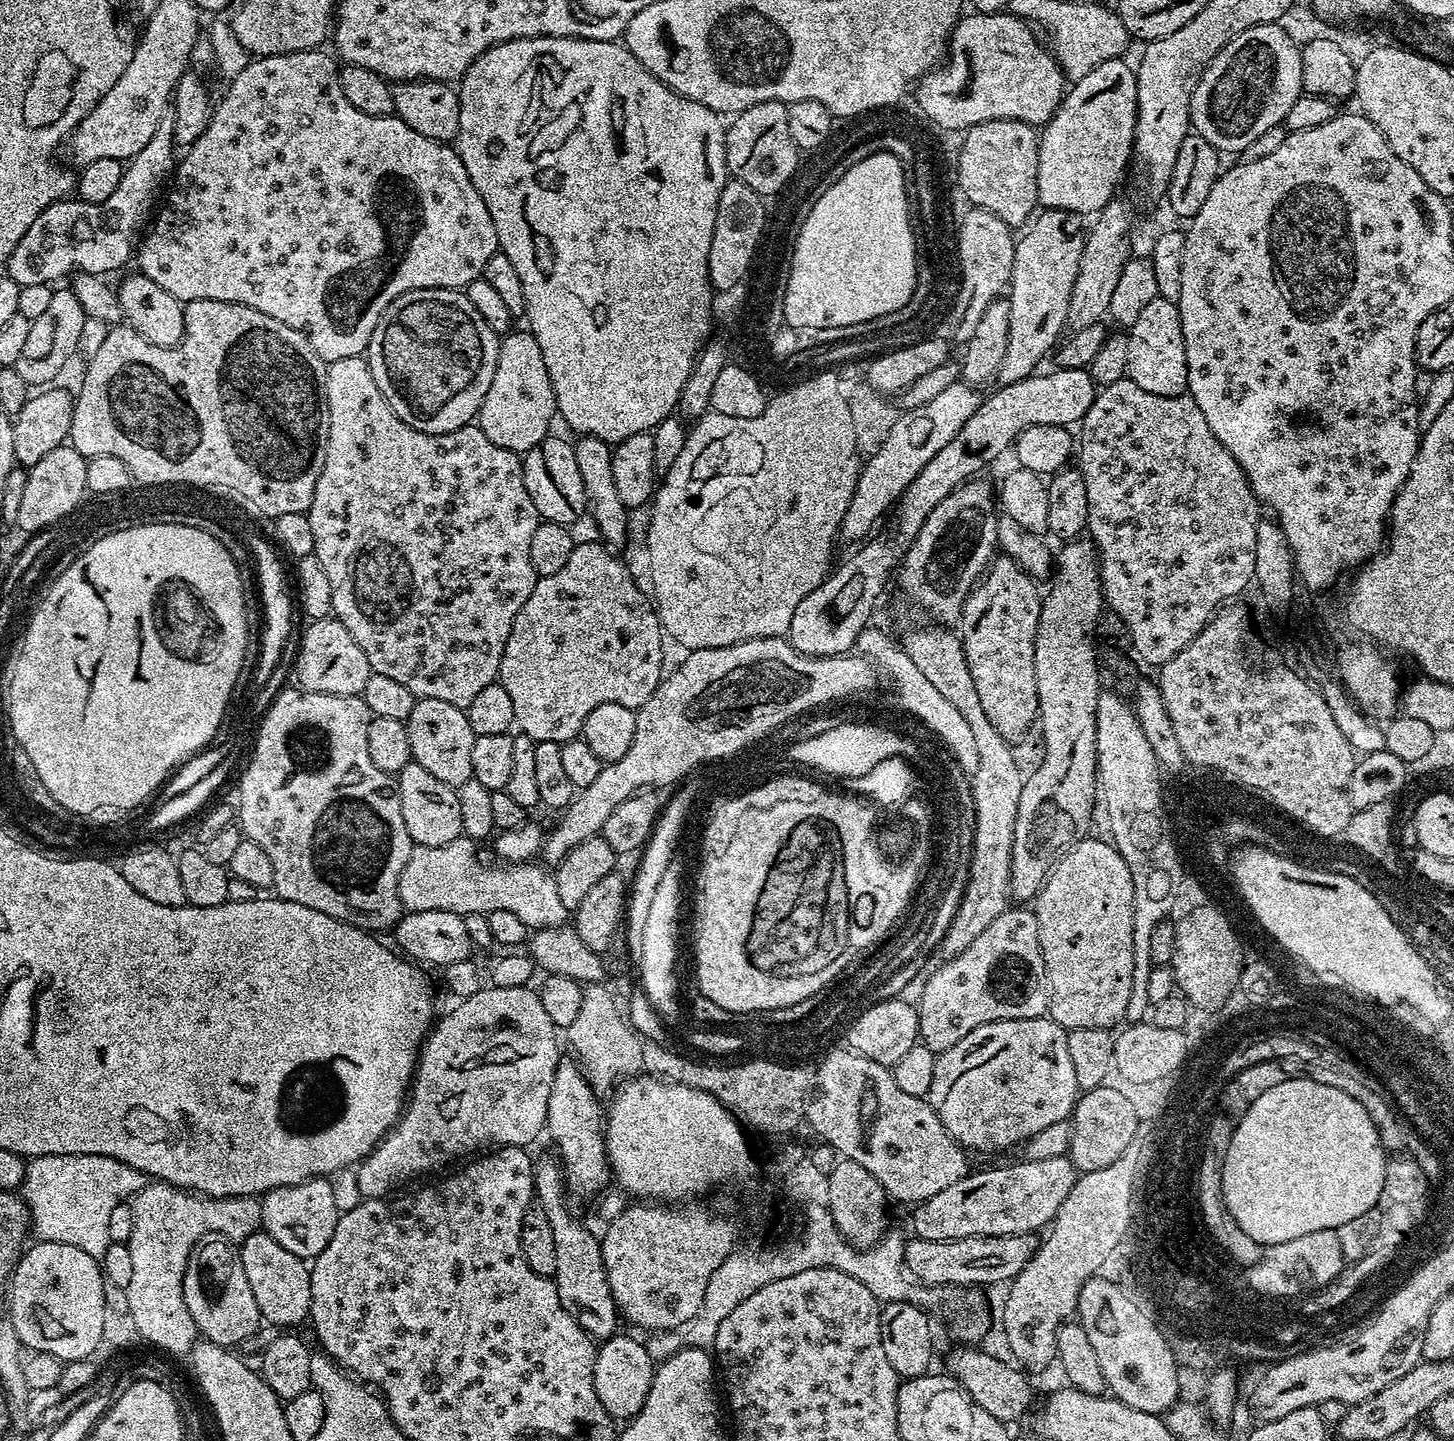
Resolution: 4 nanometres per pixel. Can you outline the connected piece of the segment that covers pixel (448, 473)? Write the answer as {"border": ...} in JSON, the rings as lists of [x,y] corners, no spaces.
{"border":[[[363,355],[338,358],[327,365],[326,406],[328,407],[326,462],[322,462],[322,474],[318,474],[318,486],[314,486],[314,498],[310,502],[306,515],[310,522],[310,530],[314,533],[314,555],[318,558],[318,562],[322,562],[322,570],[326,570],[326,578],[330,578],[332,616],[340,620],[342,626],[346,626],[346,630],[350,630],[350,638],[354,638],[354,642],[358,642],[358,646],[362,646],[362,654],[366,654],[366,662],[370,662],[373,672],[386,674],[386,678],[394,678],[394,682],[399,682],[402,686],[406,686],[406,690],[410,690],[410,694],[414,694],[419,699],[438,698],[438,702],[450,702],[450,706],[458,706],[467,710],[470,702],[474,702],[475,696],[480,691],[486,690],[486,686],[497,683],[502,654],[506,650],[506,642],[510,638],[510,630],[514,626],[514,618],[518,614],[518,610],[522,610],[522,606],[526,606],[526,598],[530,598],[530,594],[534,590],[538,579],[534,566],[530,562],[530,538],[534,535],[534,530],[538,530],[538,526],[542,521],[533,500],[530,499],[530,490],[526,490],[524,462],[521,453],[511,452],[494,442],[490,442],[490,438],[486,438],[484,431],[475,423],[470,423],[464,428],[459,428],[446,434],[426,434],[422,430],[414,430],[414,426],[406,426],[406,422],[402,422],[402,418],[398,418],[398,414],[394,414],[394,410],[390,410],[390,402],[386,402],[382,390],[378,390],[378,386],[374,386],[374,378],[370,374],[370,366]]]}

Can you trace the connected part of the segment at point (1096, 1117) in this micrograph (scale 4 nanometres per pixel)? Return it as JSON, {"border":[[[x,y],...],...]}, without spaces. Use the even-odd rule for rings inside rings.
{"border":[[[1102,1087],[1091,1088],[1089,1092],[1083,1093],[1077,1099],[1076,1107],[1072,1109],[1070,1117],[1072,1137],[1068,1156],[1077,1173],[1102,1170],[1103,1167],[1109,1166],[1118,1159],[1128,1147],[1134,1144],[1135,1131],[1141,1121],[1138,1106],[1125,1096],[1117,1095],[1114,1089],[1107,1091]]]}

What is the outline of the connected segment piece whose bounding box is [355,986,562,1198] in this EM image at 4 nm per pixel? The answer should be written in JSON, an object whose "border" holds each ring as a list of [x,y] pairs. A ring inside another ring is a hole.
{"border":[[[481,987],[470,998],[459,1001],[455,1005],[457,1008],[446,1013],[441,1020],[439,1017],[425,1036],[424,1043],[420,1045],[410,1095],[400,1119],[355,1169],[356,1188],[361,1192],[361,1197],[387,1197],[399,1189],[396,1188],[399,1184],[423,1172],[444,1168],[463,1152],[475,1153],[493,1146],[528,1146],[539,1132],[545,1131],[550,1086],[554,1086],[554,1070],[562,1058],[560,1044],[556,1041],[558,1030],[550,1022],[550,1014],[546,1014],[546,1009],[542,1007],[542,998],[535,987],[485,987]]]}

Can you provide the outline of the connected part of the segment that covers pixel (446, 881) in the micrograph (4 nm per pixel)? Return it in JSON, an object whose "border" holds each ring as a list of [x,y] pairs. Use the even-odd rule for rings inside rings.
{"border":[[[461,838],[450,842],[446,846],[422,846],[415,845],[406,862],[406,866],[400,875],[401,889],[408,888],[436,888],[435,907],[447,908],[449,910],[491,910],[493,908],[510,908],[518,910],[522,922],[529,930],[537,928],[559,928],[569,919],[570,910],[562,906],[562,898],[558,898],[558,886],[555,875],[543,872],[536,862],[525,862],[523,864],[505,863],[504,868],[491,868],[488,864],[480,861],[476,853],[477,841]]]}

